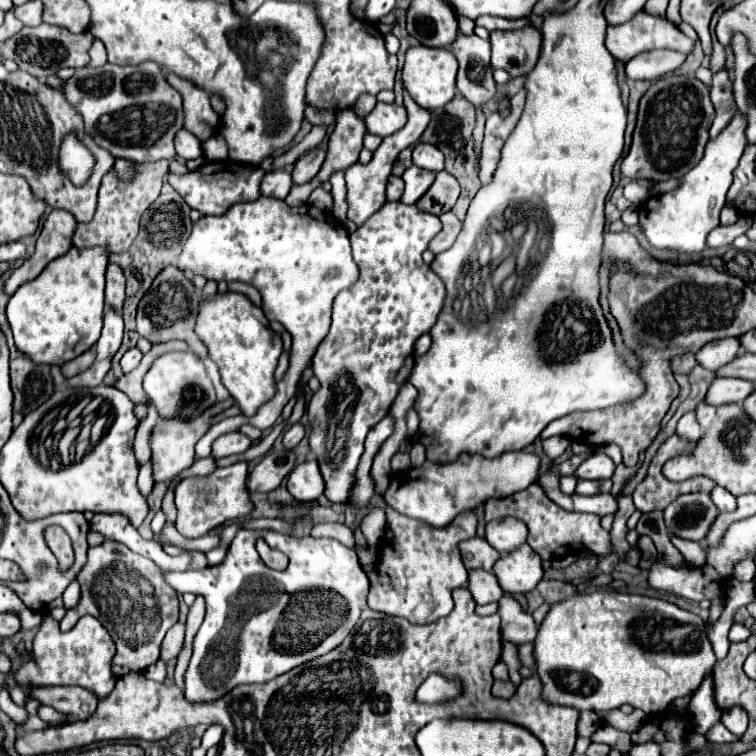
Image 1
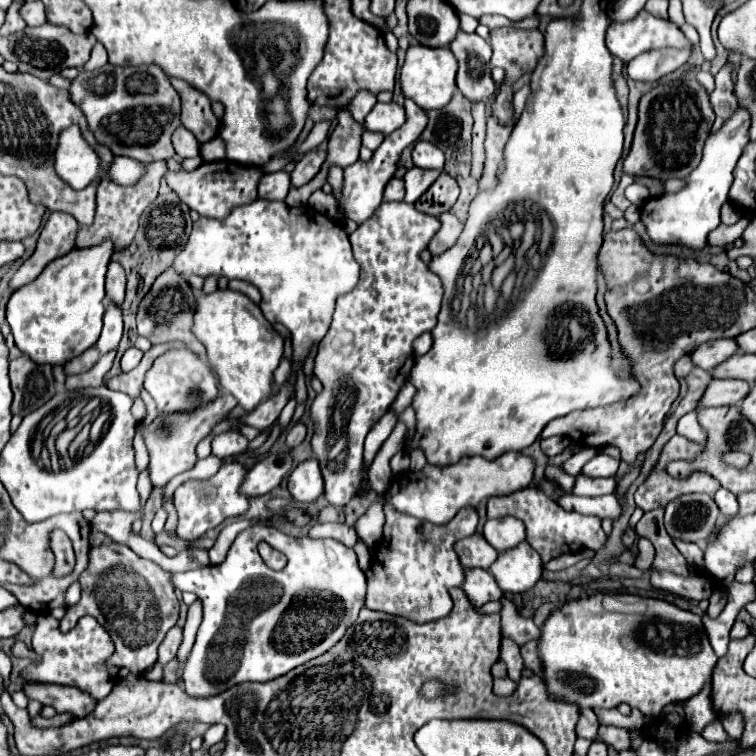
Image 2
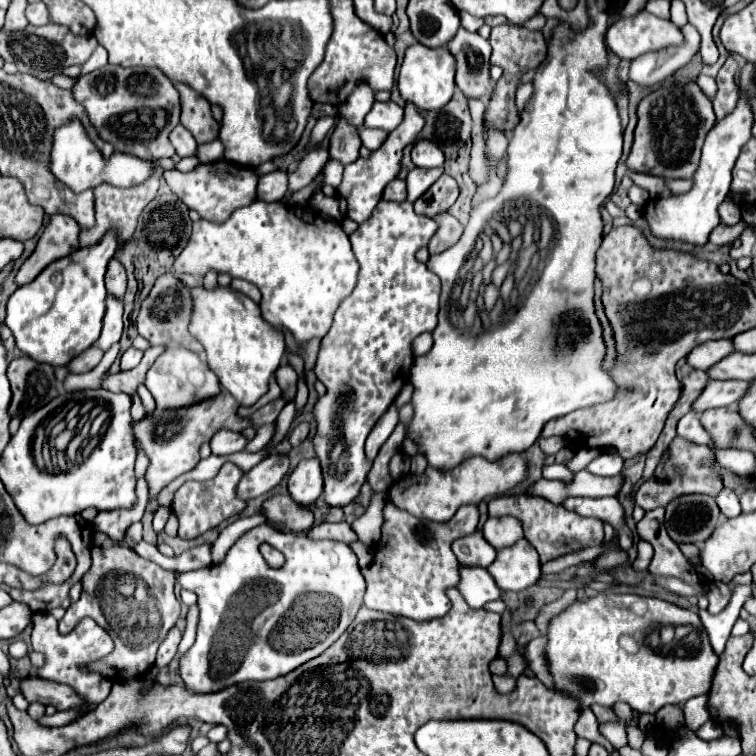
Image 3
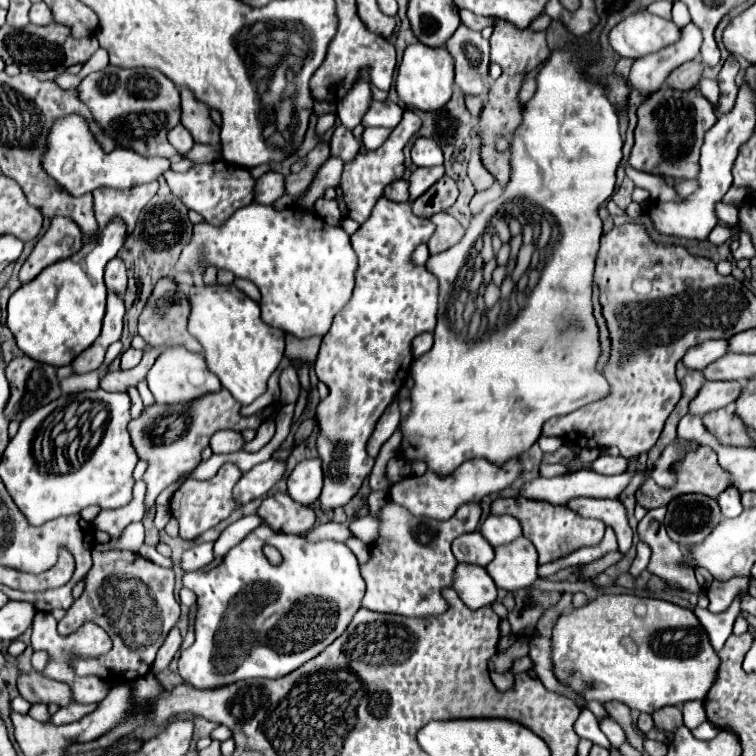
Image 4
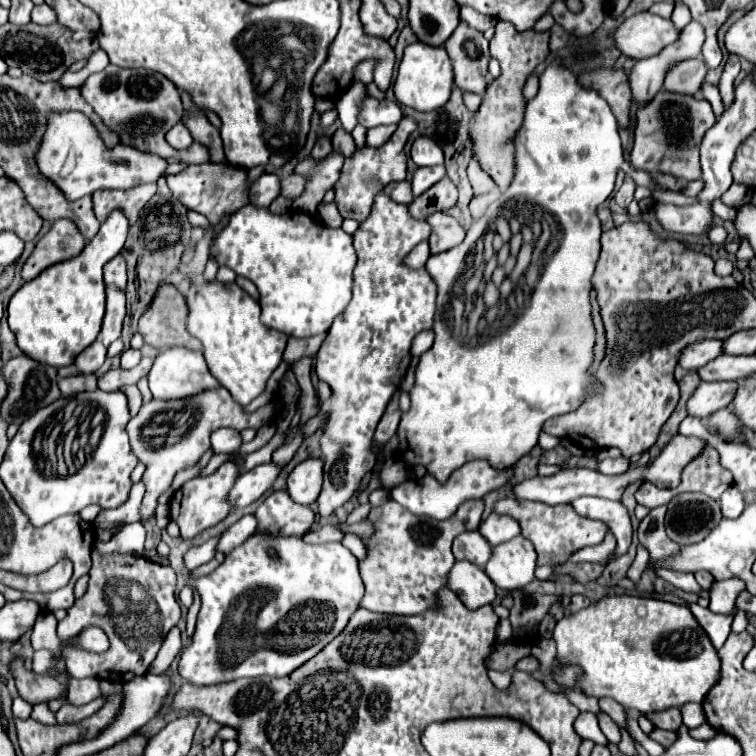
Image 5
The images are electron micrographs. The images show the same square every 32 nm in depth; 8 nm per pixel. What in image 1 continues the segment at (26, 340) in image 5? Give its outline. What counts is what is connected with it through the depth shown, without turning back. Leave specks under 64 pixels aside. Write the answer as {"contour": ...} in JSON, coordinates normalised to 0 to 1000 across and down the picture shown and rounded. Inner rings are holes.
{"contour":[[[95,325],[85,339],[69,344],[50,368],[29,376],[8,405],[8,418],[19,442],[21,460],[48,481],[77,481],[77,484],[119,463],[132,447],[132,437],[136,433],[140,349],[143,336],[135,328],[106,331]]]}

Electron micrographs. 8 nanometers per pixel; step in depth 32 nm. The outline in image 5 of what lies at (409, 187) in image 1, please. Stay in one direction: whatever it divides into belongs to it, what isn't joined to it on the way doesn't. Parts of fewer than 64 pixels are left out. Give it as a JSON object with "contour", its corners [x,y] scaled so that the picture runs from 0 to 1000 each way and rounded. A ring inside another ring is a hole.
{"contour":[[[571,220],[571,222],[553,222],[545,233],[545,257],[548,262],[563,254],[569,246],[574,246],[585,233],[590,230],[587,220]]]}

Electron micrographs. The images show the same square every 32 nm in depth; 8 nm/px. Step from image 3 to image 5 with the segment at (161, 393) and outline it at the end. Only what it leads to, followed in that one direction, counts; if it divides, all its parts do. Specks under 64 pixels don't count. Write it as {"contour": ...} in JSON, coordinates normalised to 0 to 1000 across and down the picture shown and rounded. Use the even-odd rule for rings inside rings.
{"contour":[[[241,458],[220,460],[209,468],[209,474],[196,495],[196,505],[198,505],[198,516],[206,529],[243,529],[243,526],[259,524],[270,516],[280,516],[280,513],[291,511],[288,503],[278,495],[267,466],[254,466]]]}

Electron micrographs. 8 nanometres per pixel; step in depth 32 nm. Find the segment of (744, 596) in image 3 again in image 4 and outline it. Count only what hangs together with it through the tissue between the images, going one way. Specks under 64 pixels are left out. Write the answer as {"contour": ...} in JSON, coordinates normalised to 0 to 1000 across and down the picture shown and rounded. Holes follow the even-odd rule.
{"contour":[[[987,778],[987,780],[979,780],[979,783],[971,788],[966,804],[958,807],[958,810],[952,810],[952,812],[942,812],[942,810],[929,807],[929,804],[921,802],[918,812],[923,815],[923,820],[929,823],[931,833],[937,836],[937,844],[939,844],[939,849],[942,849],[942,854],[944,854],[947,862],[952,862],[952,860],[958,857],[958,849],[960,849],[963,841],[968,839],[971,820],[979,815],[979,799],[981,799],[981,791],[984,791],[987,786],[989,786],[989,778]]]}

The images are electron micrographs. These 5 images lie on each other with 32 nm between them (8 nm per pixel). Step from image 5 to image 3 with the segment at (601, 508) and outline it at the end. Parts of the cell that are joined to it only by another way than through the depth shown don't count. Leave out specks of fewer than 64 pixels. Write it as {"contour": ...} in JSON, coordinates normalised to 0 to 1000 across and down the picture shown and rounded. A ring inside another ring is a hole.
{"contour":[[[812,656],[799,659],[749,659],[743,664],[749,675],[759,675],[770,683],[786,683],[796,690],[807,690],[820,704],[820,722],[831,728],[836,722],[836,701],[825,693],[825,672]]]}

